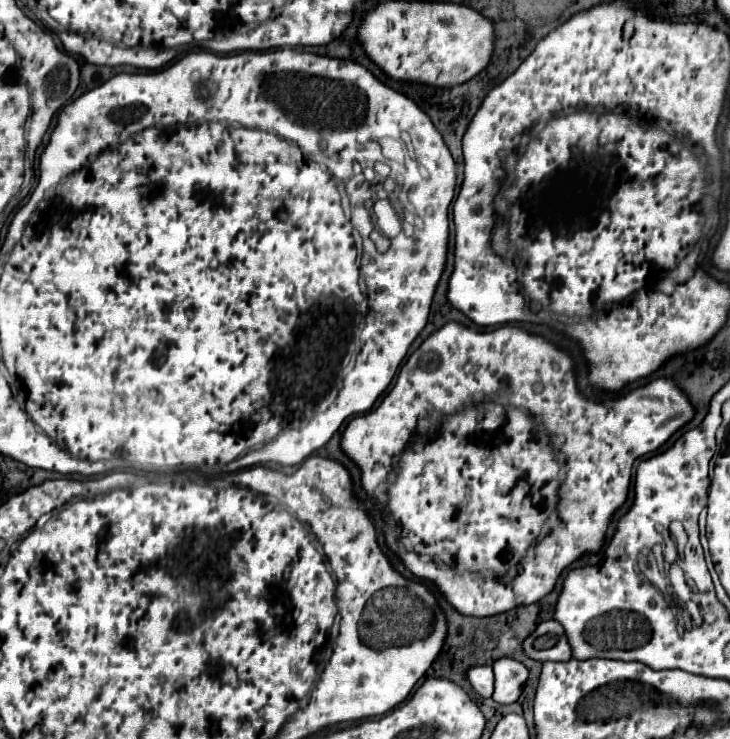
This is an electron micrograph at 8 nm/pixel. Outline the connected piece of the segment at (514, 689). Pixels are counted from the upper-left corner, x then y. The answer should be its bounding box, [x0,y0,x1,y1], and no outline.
[492,659,528,703]

